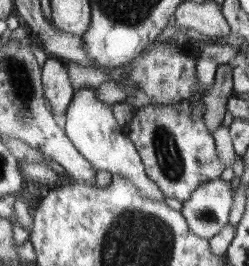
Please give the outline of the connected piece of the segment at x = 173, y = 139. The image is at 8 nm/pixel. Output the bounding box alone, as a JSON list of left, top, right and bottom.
[125,54,225,204]

